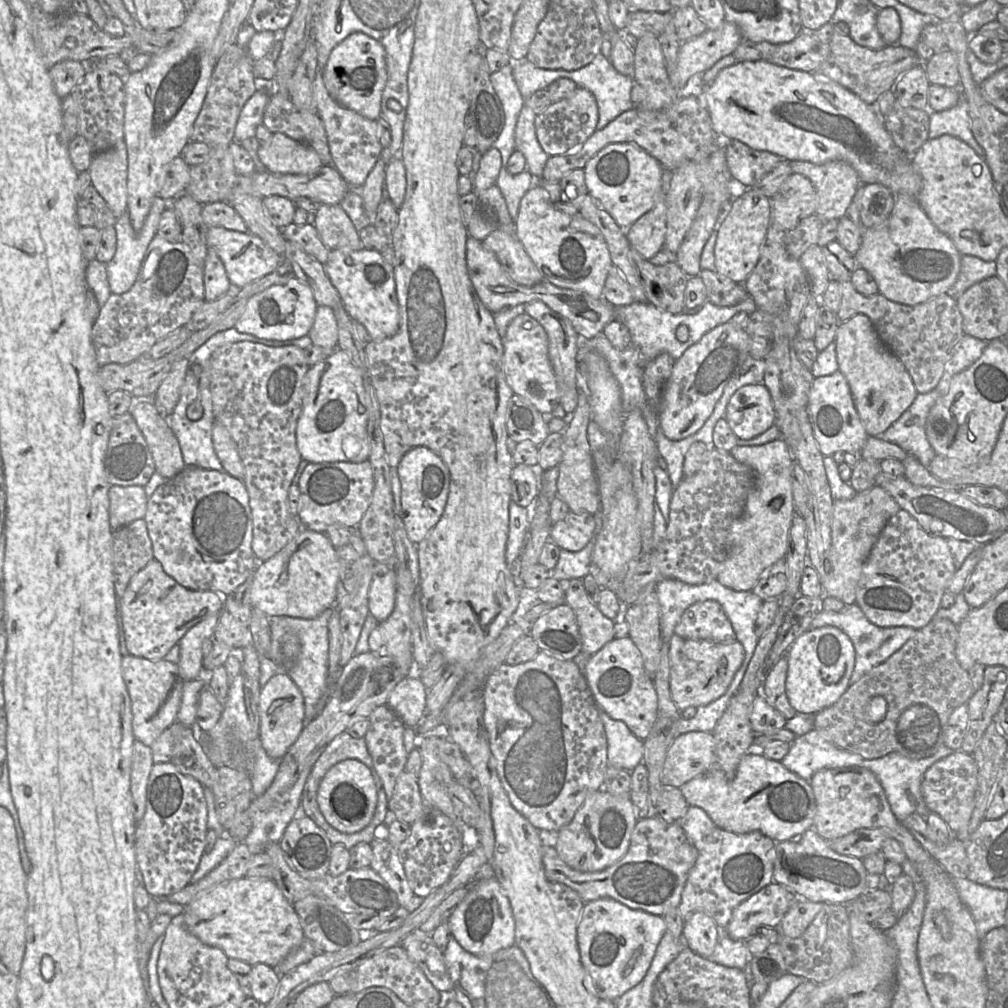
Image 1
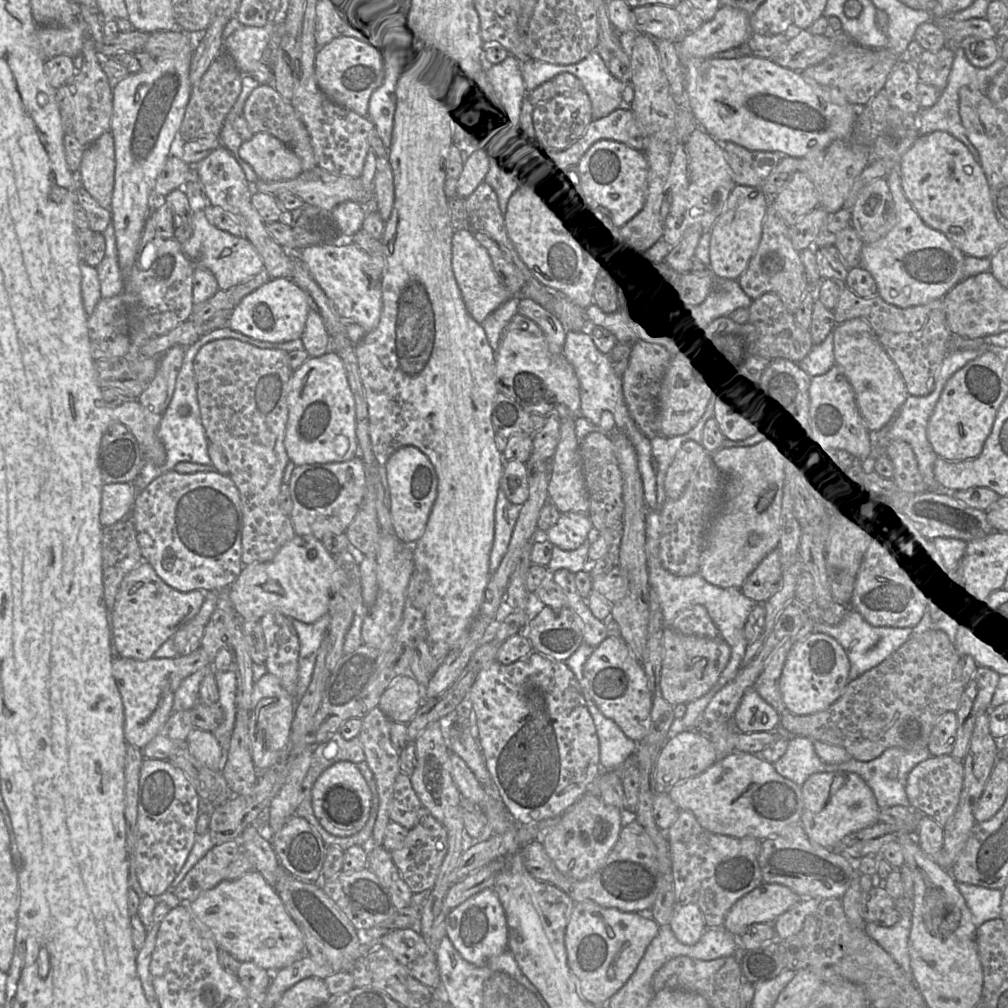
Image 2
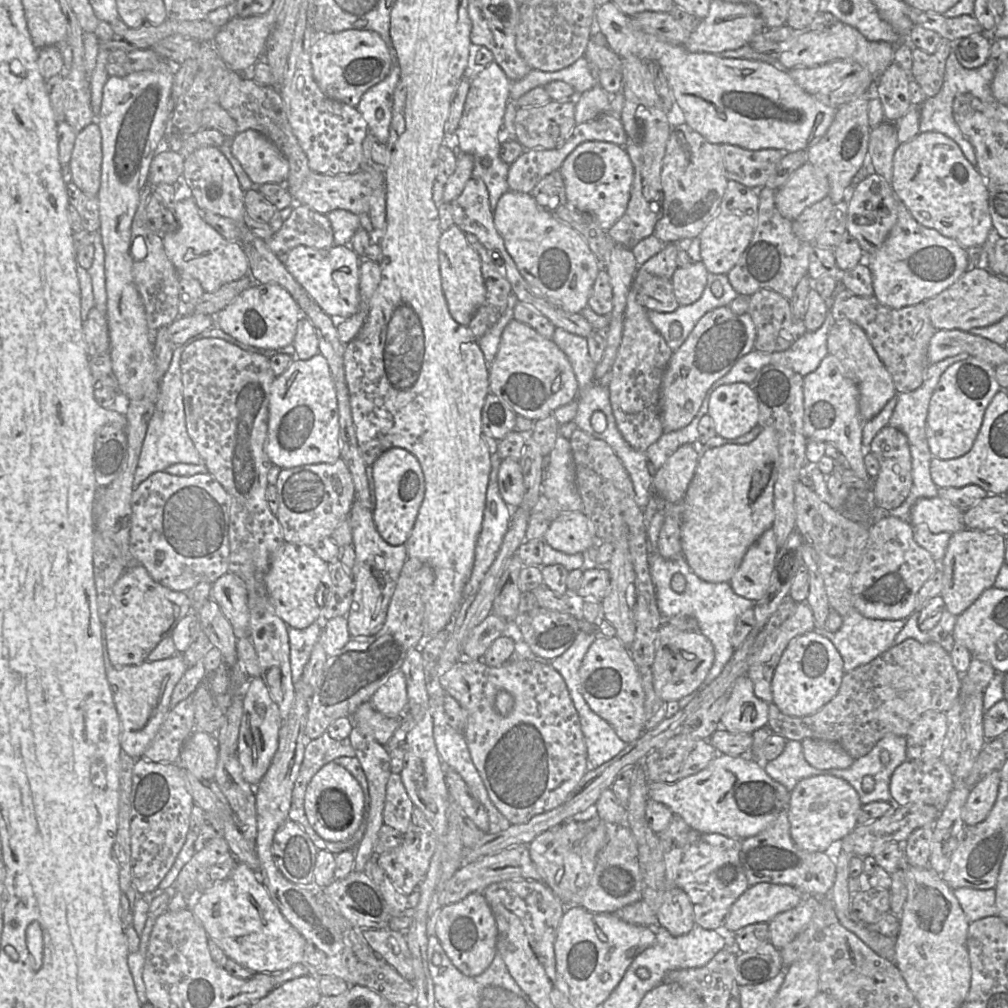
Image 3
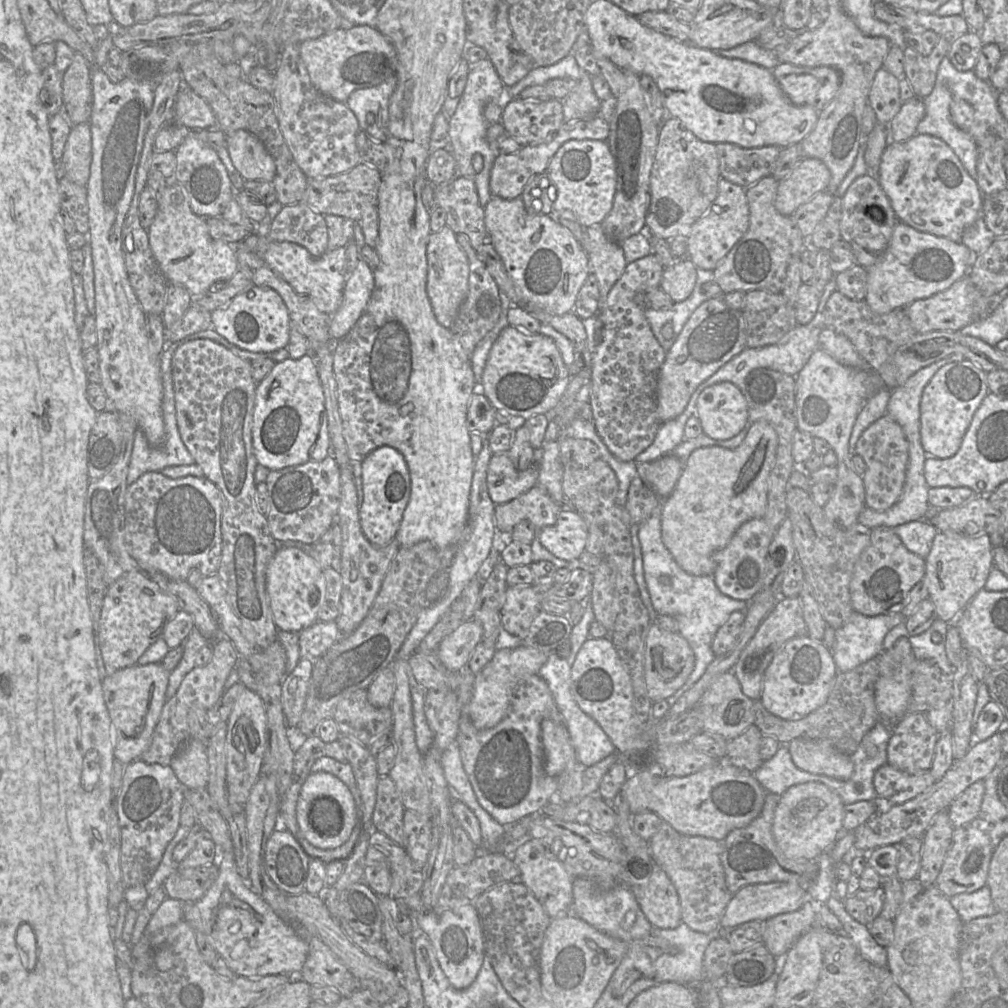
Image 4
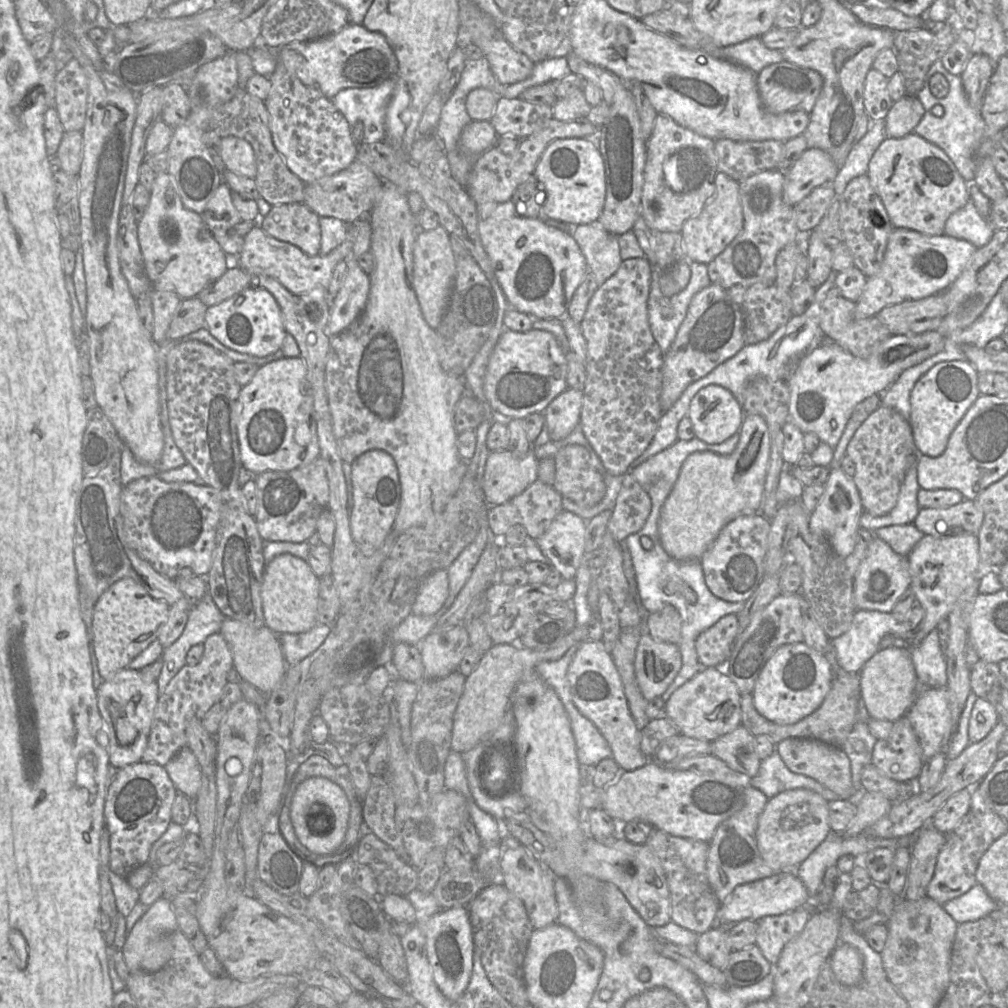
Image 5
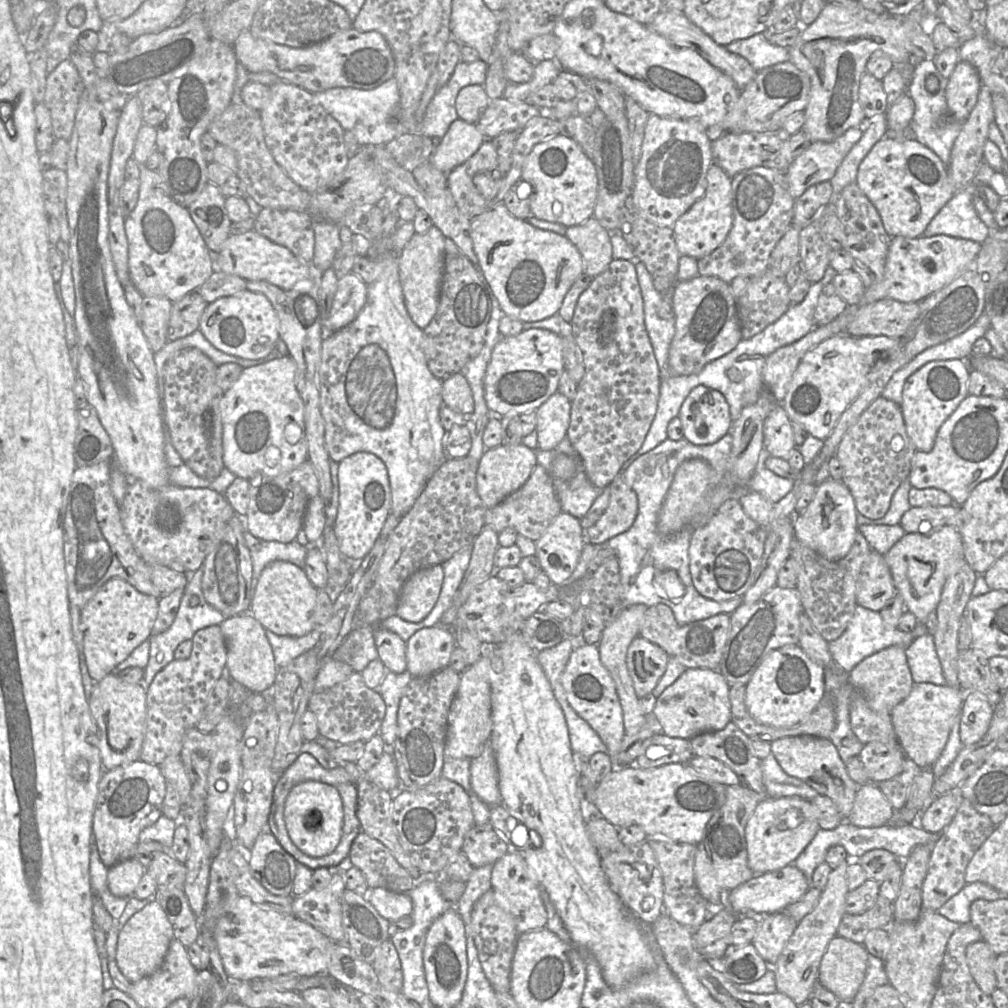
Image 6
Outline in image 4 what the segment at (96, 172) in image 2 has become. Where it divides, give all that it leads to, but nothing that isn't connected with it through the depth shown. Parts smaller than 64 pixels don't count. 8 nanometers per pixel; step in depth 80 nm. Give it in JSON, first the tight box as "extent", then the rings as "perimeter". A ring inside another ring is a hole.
{"extent":[60,122,92,186],"perimeter":[[[89,122],[73,126],[60,159],[66,177],[86,186],[92,162],[92,137]]]}

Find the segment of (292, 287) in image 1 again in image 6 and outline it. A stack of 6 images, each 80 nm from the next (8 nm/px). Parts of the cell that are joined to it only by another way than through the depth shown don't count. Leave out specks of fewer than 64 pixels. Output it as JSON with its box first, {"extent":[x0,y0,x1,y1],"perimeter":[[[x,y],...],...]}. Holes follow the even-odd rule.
{"extent":[199,288,280,359],"perimeter":[[[247,288],[234,295],[208,303],[199,323],[199,331],[218,350],[244,359],[268,356],[280,340],[280,321],[270,300],[262,293]]]}

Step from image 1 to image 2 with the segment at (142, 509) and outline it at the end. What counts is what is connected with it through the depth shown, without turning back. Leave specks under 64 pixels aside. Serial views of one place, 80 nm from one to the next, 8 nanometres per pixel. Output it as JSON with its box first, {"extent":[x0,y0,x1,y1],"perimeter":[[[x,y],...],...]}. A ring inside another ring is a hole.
{"extent":[100,483,138,526],"perimeter":[[[133,483],[104,484],[101,497],[100,523],[110,526],[129,518],[138,494]]]}

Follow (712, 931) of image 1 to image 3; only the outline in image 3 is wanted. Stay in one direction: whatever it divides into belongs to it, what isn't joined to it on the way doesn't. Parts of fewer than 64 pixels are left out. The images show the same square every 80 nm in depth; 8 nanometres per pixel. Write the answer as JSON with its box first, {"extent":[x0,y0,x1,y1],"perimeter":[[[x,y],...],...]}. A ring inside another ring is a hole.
{"extent":[656,885,696,936],"perimeter":[[[668,885],[663,903],[656,916],[659,925],[667,929],[673,936],[689,933],[696,924],[688,896],[675,886]]]}

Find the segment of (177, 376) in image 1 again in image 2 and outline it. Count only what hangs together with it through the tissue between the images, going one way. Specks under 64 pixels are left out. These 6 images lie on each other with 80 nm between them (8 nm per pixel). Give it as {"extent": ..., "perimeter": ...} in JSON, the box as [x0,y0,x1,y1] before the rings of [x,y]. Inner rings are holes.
{"extent":[137,346,184,418],"perimeter":[[[174,346],[159,358],[153,380],[137,399],[147,412],[162,418],[175,391],[184,351],[182,346]]]}

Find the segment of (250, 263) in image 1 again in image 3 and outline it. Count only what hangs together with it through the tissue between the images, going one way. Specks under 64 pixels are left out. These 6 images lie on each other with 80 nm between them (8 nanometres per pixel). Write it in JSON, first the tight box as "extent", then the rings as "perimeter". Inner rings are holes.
{"extent":[162,198,249,292],"perimeter":[[[192,198],[175,200],[171,205],[165,205],[165,207],[173,212],[179,228],[175,232],[162,234],[164,250],[181,277],[194,278],[201,283],[205,292],[213,292],[225,284],[249,275],[249,262],[240,242],[223,238],[204,220],[203,212],[199,210]]]}

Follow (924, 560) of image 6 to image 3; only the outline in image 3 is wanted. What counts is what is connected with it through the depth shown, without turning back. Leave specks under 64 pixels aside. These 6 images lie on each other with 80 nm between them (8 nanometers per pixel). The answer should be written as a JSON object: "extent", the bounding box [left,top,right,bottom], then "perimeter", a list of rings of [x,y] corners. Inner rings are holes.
{"extent":[939,529,1006,617],"perimeter":[[[970,529],[951,534],[945,555],[939,563],[944,584],[941,598],[946,611],[958,617],[985,590],[993,587],[999,570],[1005,564],[1006,538],[996,532]]]}

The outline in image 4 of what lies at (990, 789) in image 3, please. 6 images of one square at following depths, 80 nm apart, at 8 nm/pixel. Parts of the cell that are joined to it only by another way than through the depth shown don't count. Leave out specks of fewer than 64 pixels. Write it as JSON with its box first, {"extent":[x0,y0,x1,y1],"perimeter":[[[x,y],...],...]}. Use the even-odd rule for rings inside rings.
{"extent":[947,781,984,829],"perimeter":[[[978,781],[970,785],[951,802],[947,810],[954,829],[978,816],[984,793],[984,781]]]}

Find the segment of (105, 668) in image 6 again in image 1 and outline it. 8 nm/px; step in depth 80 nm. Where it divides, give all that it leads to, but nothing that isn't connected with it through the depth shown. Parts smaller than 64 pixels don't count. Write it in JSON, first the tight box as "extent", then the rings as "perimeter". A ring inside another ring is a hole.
{"extent":[119,560,223,660],"perimeter":[[[152,560],[131,578],[120,598],[119,612],[128,654],[149,660],[164,660],[170,649],[178,644],[191,627],[207,617],[218,616],[223,606],[223,595],[212,591],[187,589],[170,577],[159,561]]]}

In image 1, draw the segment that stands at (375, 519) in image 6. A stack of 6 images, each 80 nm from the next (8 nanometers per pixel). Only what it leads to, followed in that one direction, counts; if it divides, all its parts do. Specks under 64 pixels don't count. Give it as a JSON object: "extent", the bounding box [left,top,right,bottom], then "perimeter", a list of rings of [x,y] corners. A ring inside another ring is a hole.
{"extent":[396,447,450,542],"perimeter":[[[426,447],[409,450],[396,468],[401,483],[402,522],[408,538],[421,542],[440,520],[449,493],[450,474],[443,460]]]}

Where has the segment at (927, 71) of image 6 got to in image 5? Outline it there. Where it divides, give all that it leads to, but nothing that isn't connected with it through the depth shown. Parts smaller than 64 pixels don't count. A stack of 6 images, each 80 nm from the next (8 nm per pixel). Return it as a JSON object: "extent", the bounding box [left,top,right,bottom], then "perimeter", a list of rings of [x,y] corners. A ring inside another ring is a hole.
{"extent":[913,59,984,183],"perimeter":[[[941,59],[935,61],[928,70],[923,88],[915,95],[922,103],[924,114],[913,133],[941,148],[951,159],[959,174],[967,183],[973,183],[978,162],[975,154],[984,140],[984,121],[980,113],[981,102],[971,102],[968,98],[960,75],[951,74],[943,66]],[[935,74],[941,74],[948,82],[946,96],[936,97],[931,91],[932,86],[942,82]]]}

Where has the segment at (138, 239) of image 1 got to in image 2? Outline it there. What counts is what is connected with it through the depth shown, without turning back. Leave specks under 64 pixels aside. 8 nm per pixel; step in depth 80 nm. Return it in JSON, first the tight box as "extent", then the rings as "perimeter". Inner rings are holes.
{"extent":[96,224,125,299],"perimeter":[[[110,224],[102,234],[106,244],[105,254],[96,269],[100,282],[101,297],[106,299],[123,293],[125,279],[118,263],[113,226]]]}

